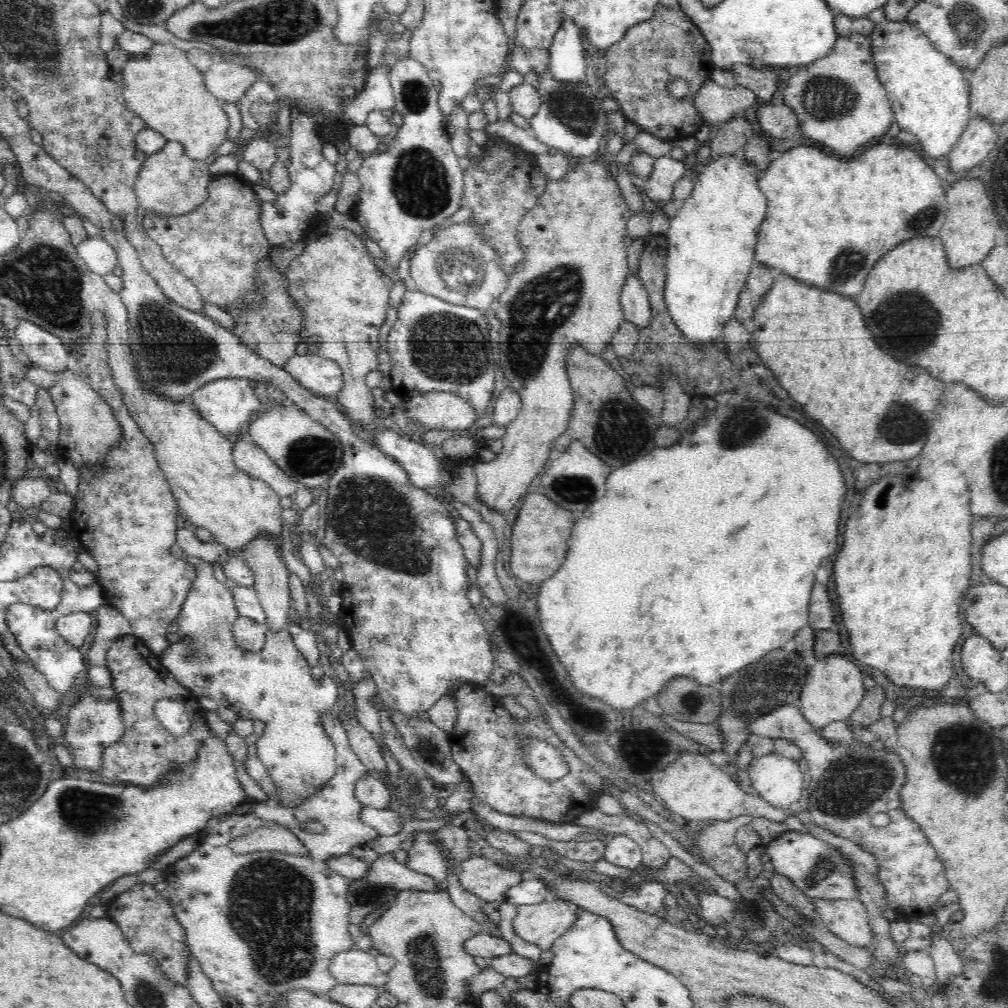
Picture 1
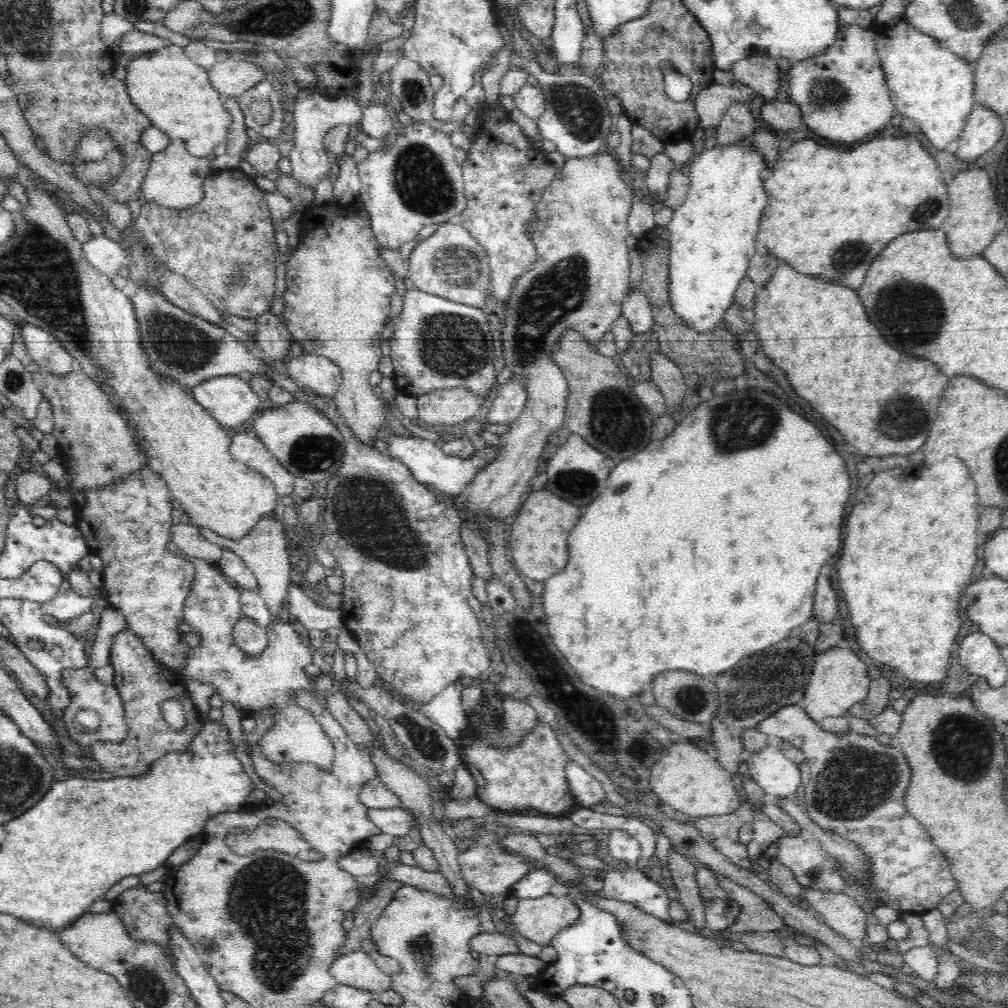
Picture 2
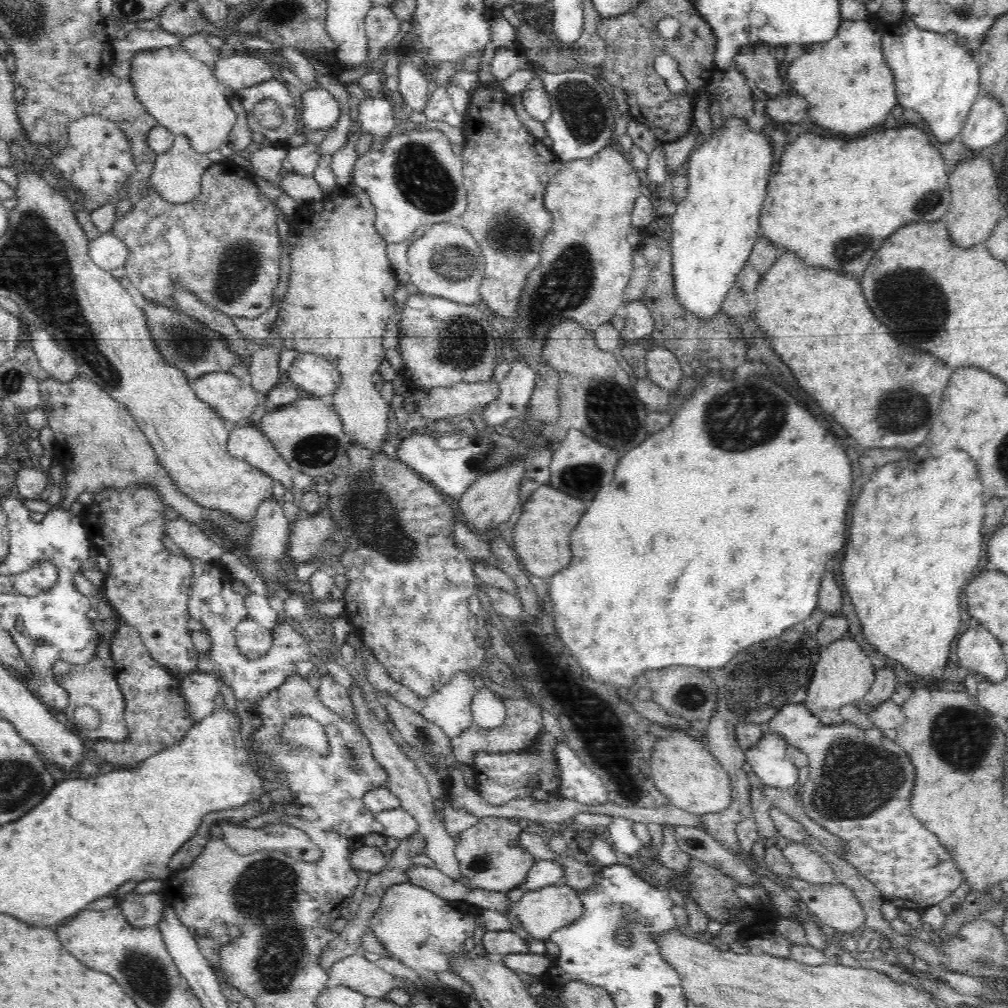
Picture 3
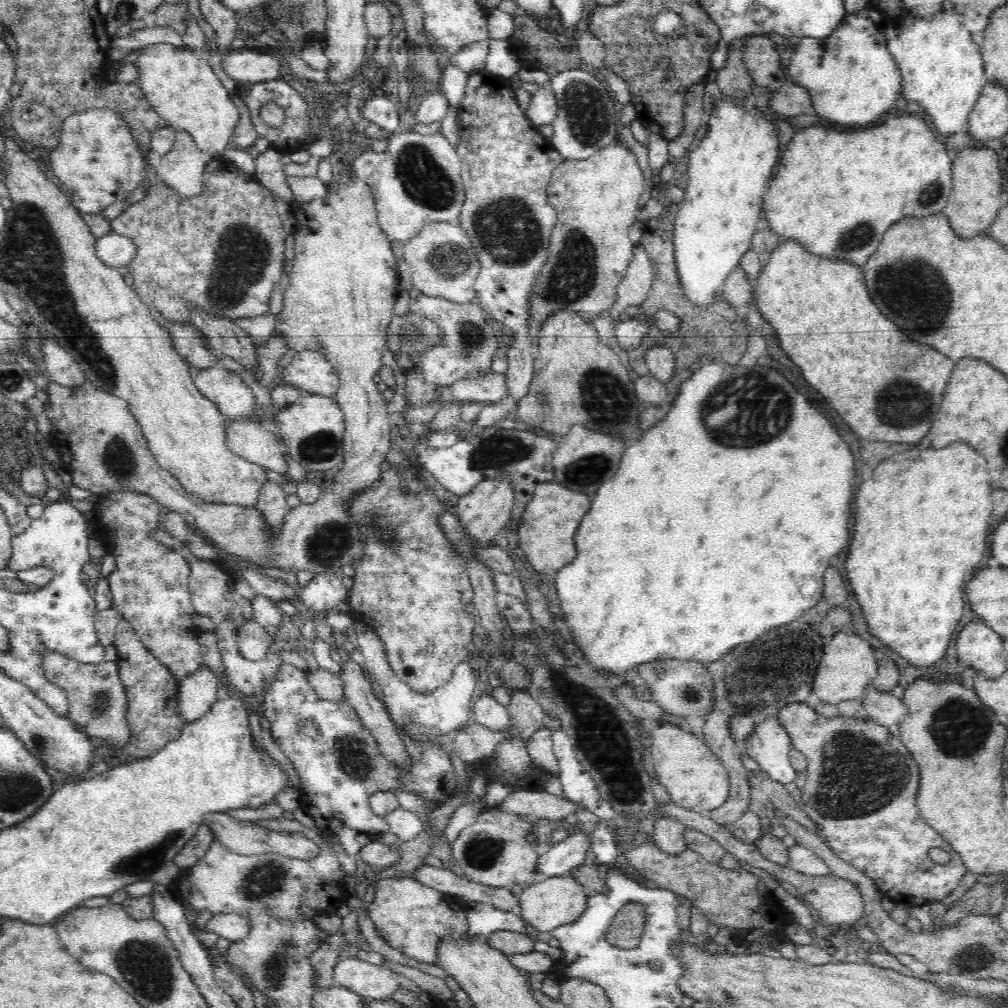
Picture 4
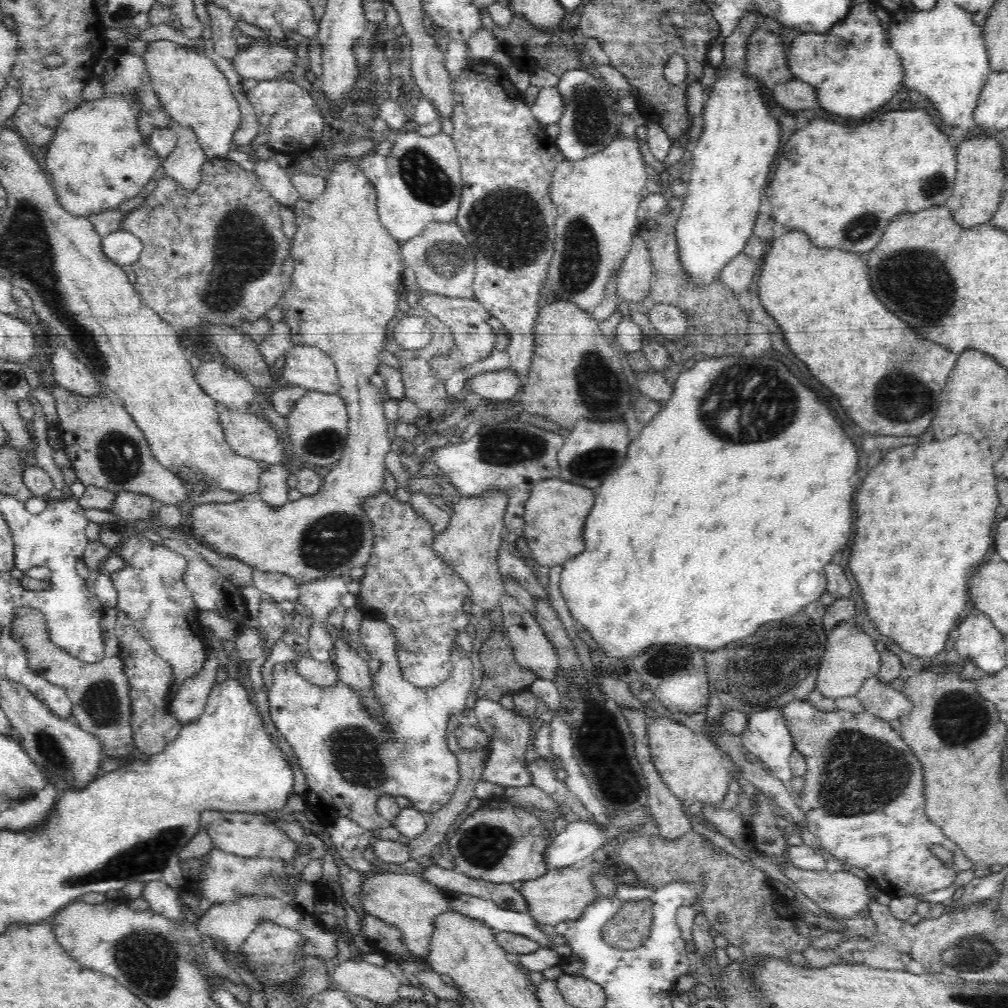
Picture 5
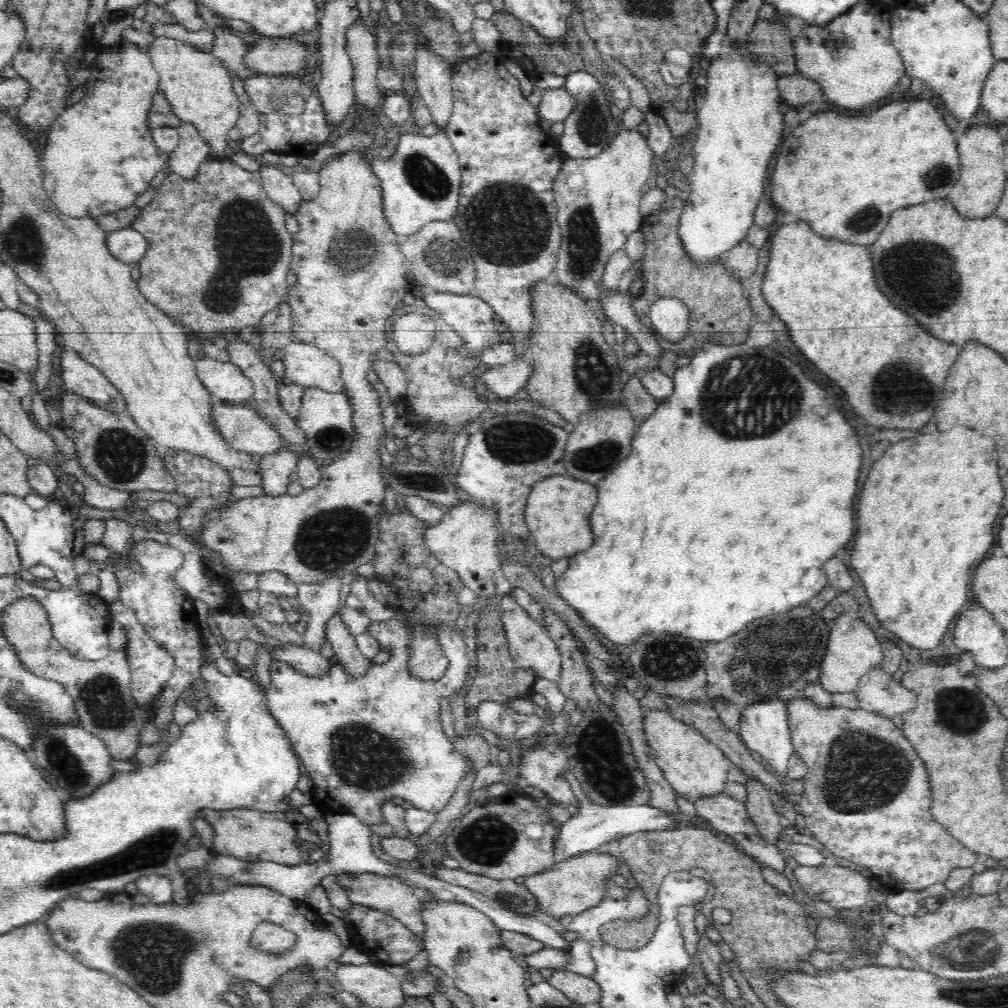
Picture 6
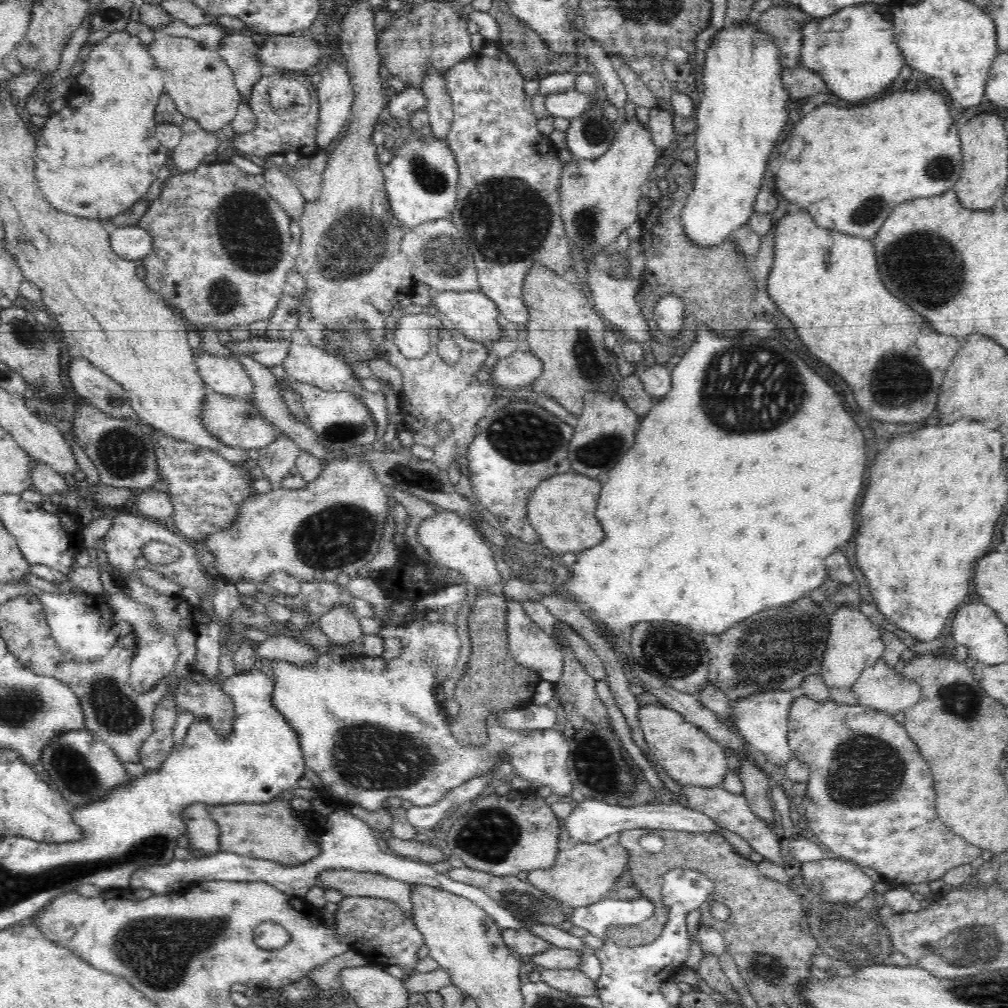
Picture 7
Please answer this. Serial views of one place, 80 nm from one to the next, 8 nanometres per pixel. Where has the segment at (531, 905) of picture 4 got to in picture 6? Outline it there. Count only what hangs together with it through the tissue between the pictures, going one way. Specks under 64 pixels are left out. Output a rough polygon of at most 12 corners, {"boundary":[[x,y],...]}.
{"boundary":[[580,852],[523,884],[541,917],[562,918],[606,897],[618,856]]}

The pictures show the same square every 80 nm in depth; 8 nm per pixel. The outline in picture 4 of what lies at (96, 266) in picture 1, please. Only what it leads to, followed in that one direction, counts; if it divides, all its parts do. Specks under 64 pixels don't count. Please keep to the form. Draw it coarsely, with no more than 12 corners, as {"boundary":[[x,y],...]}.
{"boundary":[[114,231],[95,244],[97,257],[110,268],[127,265],[136,249]]}

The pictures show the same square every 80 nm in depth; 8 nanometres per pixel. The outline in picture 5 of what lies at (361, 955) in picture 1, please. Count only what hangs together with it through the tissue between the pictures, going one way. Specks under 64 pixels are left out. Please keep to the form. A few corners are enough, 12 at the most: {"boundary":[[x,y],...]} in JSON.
{"boundary":[[348,959],[331,974],[344,993],[386,1007],[402,984],[387,967]]}

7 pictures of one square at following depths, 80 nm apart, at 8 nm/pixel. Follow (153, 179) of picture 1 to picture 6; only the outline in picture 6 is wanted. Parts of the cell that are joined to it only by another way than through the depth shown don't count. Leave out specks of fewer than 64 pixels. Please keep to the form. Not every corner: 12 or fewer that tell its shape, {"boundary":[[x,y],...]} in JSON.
{"boundary":[[193,124],[176,129],[170,172],[194,180],[210,147]]}

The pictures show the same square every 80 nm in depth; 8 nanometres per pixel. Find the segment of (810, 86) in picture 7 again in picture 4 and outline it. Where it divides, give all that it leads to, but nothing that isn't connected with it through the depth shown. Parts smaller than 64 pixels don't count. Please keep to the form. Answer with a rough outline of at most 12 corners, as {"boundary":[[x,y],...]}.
{"boundary":[[792,82],[773,92],[769,106],[785,117],[815,114],[809,92]]}

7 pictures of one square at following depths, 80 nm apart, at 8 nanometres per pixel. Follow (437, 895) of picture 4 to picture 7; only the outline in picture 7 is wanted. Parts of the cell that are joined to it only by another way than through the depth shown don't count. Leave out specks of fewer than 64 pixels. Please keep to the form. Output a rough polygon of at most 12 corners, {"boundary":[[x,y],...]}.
{"boundary":[[331,869],[324,889],[388,900],[412,919],[413,886],[386,875]]}

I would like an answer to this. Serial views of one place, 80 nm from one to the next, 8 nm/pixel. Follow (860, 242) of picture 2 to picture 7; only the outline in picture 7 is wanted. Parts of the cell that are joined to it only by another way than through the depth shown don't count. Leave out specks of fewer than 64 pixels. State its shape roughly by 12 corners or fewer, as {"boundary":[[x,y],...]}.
{"boundary":[[932,89],[824,103],[779,146],[776,194],[873,240],[962,174]]}

